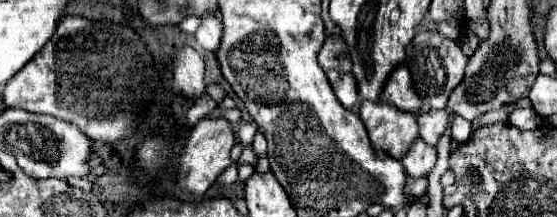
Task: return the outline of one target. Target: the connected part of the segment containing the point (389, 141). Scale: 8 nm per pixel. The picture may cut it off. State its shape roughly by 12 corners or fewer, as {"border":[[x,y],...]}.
{"border":[[362,102],[374,148],[402,160],[420,138],[416,116],[386,102]]}

